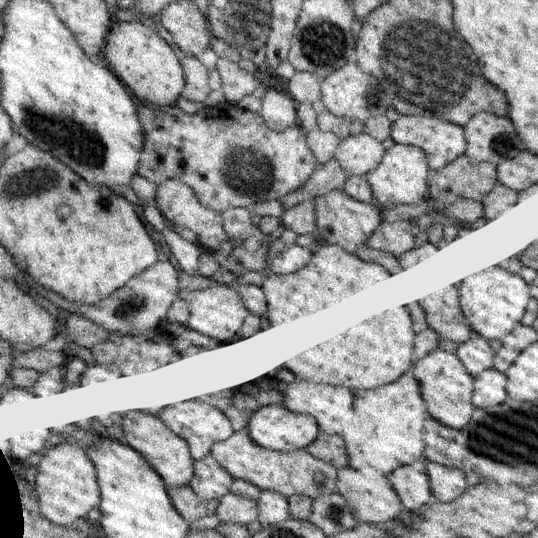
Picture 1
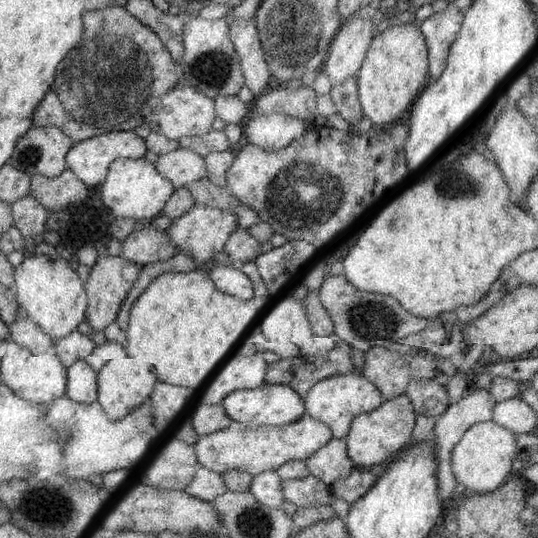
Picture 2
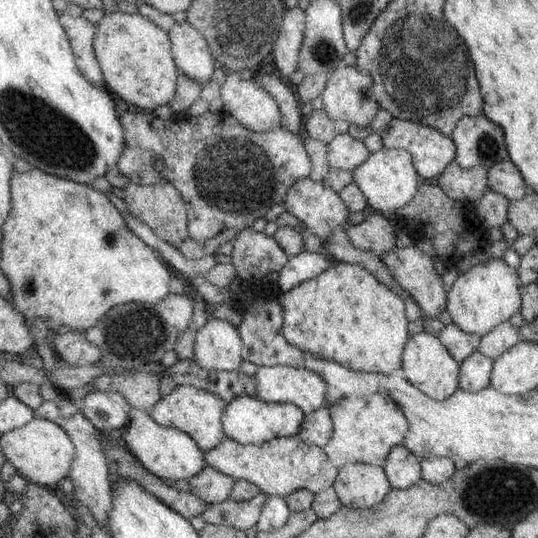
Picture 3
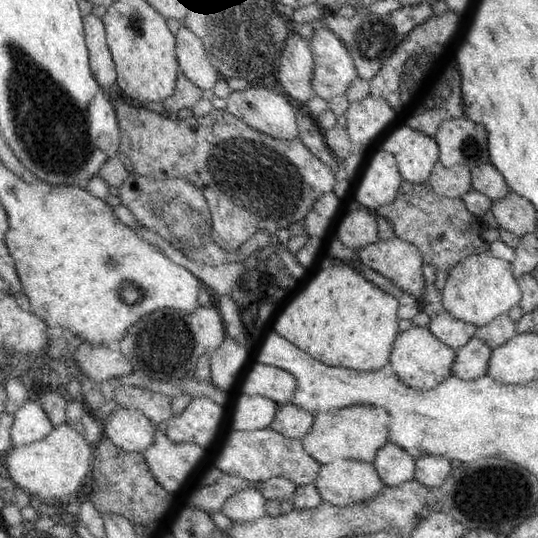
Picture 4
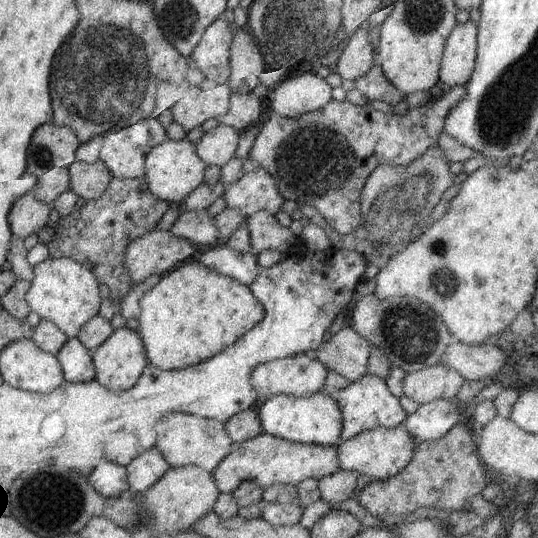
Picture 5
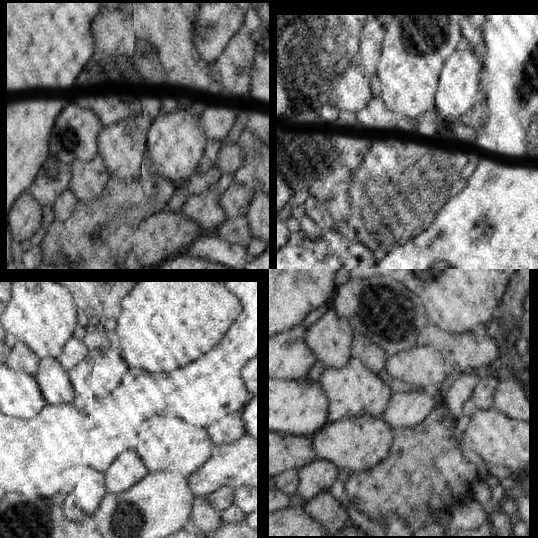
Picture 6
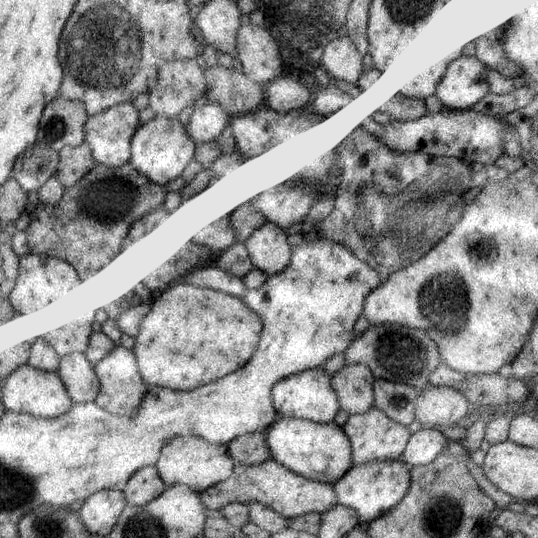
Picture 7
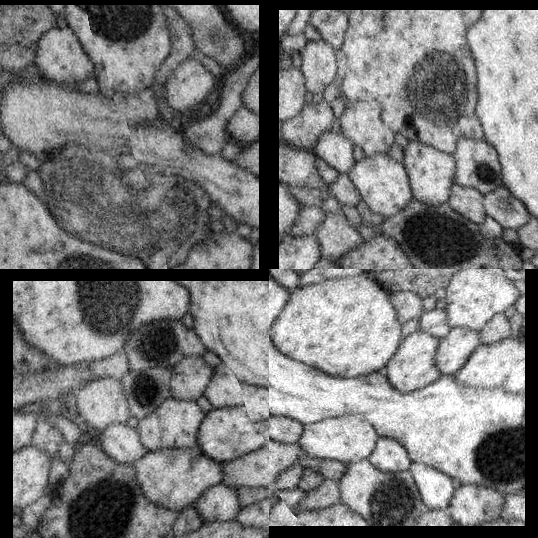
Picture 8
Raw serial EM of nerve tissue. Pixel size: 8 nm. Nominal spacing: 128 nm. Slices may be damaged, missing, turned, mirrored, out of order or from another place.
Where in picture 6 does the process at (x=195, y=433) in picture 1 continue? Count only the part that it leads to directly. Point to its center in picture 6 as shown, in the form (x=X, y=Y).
(x=353, y=391)

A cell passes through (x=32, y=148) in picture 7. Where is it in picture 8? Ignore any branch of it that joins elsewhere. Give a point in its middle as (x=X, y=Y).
(x=503, y=207)

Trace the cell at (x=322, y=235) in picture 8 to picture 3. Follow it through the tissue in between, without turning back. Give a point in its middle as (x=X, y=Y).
(x=376, y=234)

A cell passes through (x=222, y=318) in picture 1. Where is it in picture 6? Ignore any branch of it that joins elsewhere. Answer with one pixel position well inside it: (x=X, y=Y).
(x=331, y=339)

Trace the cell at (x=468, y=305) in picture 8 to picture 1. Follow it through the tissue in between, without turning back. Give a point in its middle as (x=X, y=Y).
(x=494, y=301)

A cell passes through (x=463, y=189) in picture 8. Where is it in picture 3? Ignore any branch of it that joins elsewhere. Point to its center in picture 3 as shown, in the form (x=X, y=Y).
(x=465, y=186)

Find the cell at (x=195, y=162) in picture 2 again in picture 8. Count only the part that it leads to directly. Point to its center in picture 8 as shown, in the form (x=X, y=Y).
(x=336, y=149)

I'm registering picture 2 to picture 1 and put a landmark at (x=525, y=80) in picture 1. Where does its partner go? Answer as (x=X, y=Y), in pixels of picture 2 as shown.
(x=5, y=92)

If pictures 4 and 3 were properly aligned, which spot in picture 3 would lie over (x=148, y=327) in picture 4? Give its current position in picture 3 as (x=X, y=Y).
(x=120, y=321)

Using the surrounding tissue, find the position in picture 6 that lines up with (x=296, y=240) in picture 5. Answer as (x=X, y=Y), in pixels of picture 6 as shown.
(x=293, y=239)

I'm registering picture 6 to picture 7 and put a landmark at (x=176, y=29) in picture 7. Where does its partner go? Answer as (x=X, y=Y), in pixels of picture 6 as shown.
(x=199, y=70)

